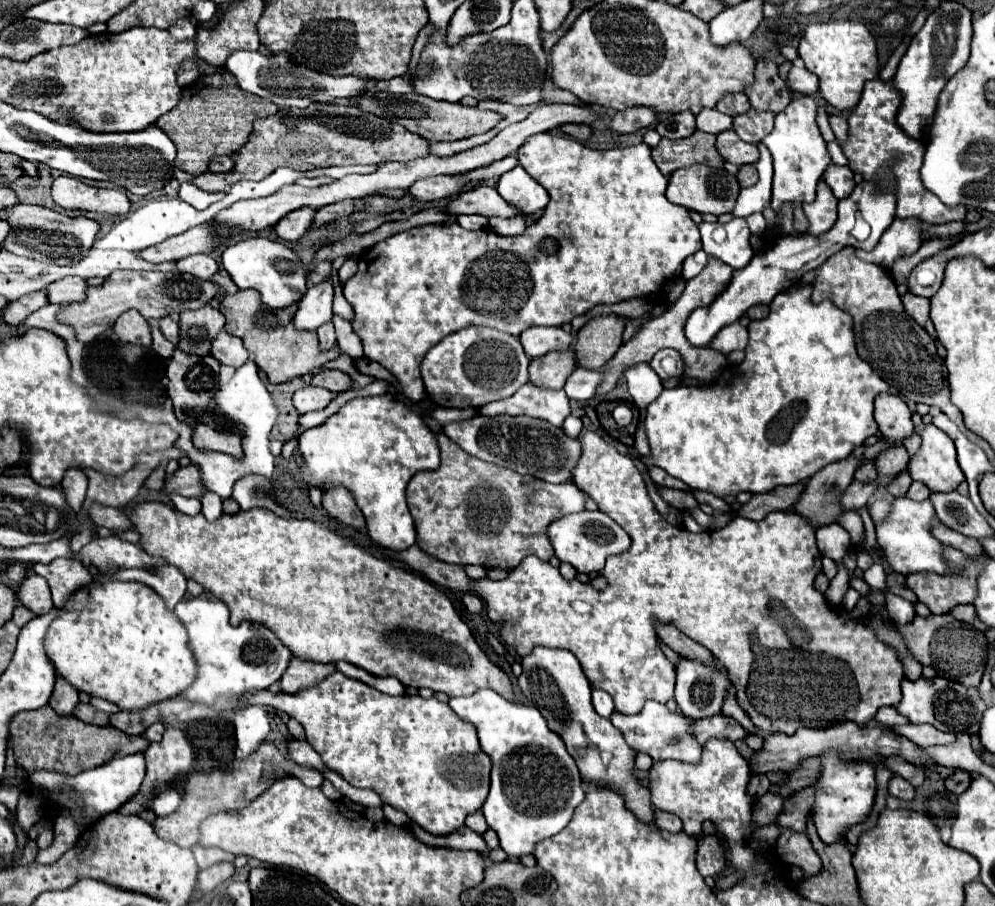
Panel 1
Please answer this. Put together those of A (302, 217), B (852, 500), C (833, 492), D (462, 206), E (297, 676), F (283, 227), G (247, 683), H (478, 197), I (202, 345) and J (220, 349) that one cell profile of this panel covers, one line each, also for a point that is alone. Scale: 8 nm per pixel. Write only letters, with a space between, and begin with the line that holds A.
A F
B
C
D H
E
G
I
J

